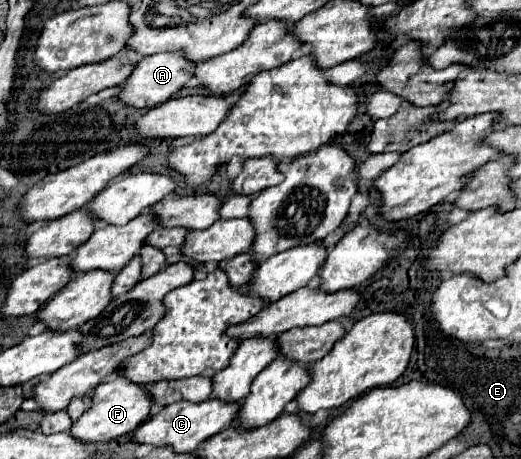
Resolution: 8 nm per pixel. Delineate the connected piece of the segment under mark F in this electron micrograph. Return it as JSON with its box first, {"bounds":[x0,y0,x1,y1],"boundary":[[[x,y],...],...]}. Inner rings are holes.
{"bounds":[71,375,155,443],"boundary":[[[117,375],[111,381],[101,383],[95,389],[91,409],[73,423],[71,435],[75,439],[93,441],[93,443],[111,441],[111,439],[117,439],[121,435],[129,435],[135,431],[135,427],[139,427],[145,419],[151,417],[153,403],[155,401],[151,397],[149,385],[139,385],[139,383],[133,383],[131,379],[127,379],[125,375]]]}

